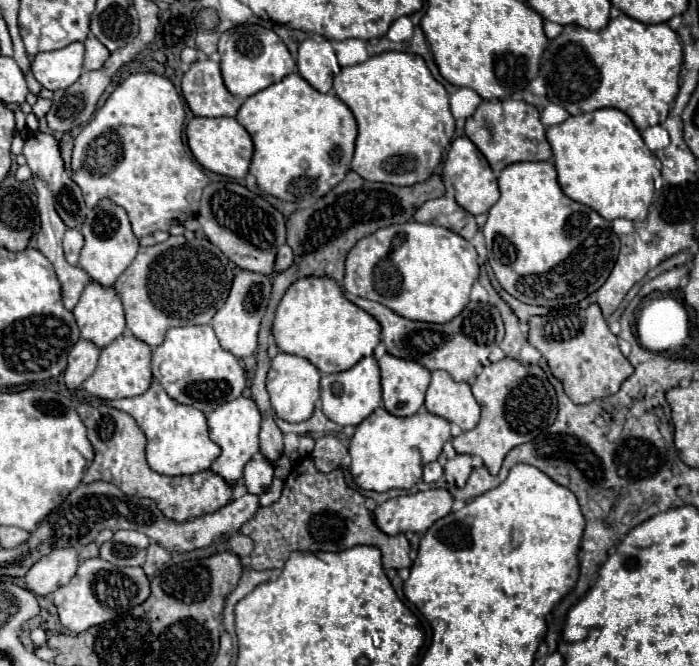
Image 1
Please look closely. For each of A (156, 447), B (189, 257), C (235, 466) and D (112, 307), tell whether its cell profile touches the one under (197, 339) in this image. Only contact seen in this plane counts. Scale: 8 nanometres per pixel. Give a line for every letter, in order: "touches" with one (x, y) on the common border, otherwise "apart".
A: touches (178, 401)
B: touches (178, 326)
C: touches (224, 403)
D: apart

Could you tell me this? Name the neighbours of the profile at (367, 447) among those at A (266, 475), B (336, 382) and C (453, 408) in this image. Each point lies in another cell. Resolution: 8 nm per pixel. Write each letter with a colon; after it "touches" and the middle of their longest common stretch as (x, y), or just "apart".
A: apart
B: touches (368, 415)
C: touches (436, 415)

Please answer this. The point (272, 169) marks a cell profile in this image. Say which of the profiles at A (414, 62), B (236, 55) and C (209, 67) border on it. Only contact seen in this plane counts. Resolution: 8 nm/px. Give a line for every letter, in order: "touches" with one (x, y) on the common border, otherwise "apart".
A: touches (355, 121)
B: touches (269, 85)
C: touches (239, 108)

